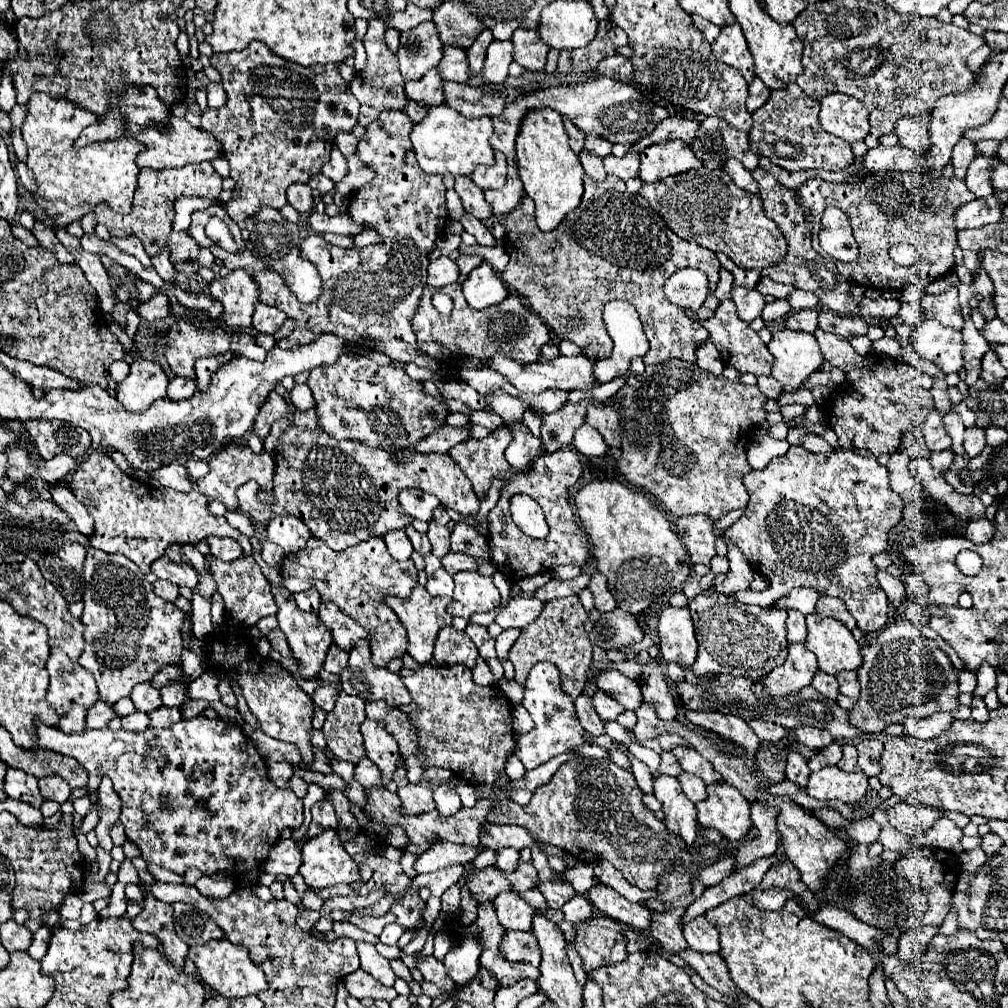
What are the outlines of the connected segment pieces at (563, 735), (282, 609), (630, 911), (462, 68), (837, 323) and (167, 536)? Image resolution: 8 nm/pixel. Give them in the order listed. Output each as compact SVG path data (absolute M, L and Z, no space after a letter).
M543 661L531 669L531 673L525 681L523 707L529 711L529 715L535 721L533 731L519 735L517 745L515 745L515 755L525 765L527 771L547 763L549 759L553 759L565 751L573 751L575 747L589 743L585 739L585 729L581 727L581 723L577 719L573 697L561 687L561 677L559 677L557 667L553 667L553 663Z
M271 585L271 591L273 591L273 597L275 597L275 603L279 607L279 613L277 613L277 619L279 619L279 629L287 635L287 643L293 651L293 657L301 663L299 667L299 675L305 677L305 679L313 679L319 675L319 669L325 661L325 655L327 655L327 649L329 645L333 643L333 637L329 635L329 627L321 625L319 619L317 619L317 613L305 613L301 611L297 605L295 605L295 599L289 591L285 591L283 585Z
M595 885L591 891L587 891L587 897L601 913L639 931L647 931L651 927L653 917L657 915L655 911L647 909L641 903L627 901L625 897L621 897L615 889L607 885Z
M445 47L445 55L441 59L441 73L443 79L449 81L461 81L469 79L469 61L467 61L467 49L457 47Z
M819 311L819 329L841 337L853 337L853 335L865 335L867 323L861 317L843 317L831 311Z
M93 451L73 473L71 473L71 491L73 495L85 505L89 515L95 519L95 533L91 537L91 547L101 549L105 553L123 553L131 561L135 561L141 569L141 573L149 573L149 565L159 559L165 549L173 543L199 543L209 535L217 537L231 537L237 539L239 533L229 527L225 517L213 517L207 511L207 497L193 489L191 493L176 492L171 488L155 488L137 477L129 477L123 473L111 457L107 457L103 451Z

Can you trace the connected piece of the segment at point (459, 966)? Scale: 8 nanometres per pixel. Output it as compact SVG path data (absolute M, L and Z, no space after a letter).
M463 939L461 943L453 945L443 959L447 975L457 985L469 983L469 979L473 979L473 975L477 975L479 971L479 955L481 955L481 945L471 939Z

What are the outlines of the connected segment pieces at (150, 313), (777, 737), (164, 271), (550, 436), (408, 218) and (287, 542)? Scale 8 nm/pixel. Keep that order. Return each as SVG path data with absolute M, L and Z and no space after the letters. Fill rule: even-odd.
M157 293L157 295L153 295L149 301L137 305L135 311L137 311L137 315L139 315L141 319L153 323L153 321L163 319L163 317L169 315L169 299L167 299L167 295Z
M751 717L751 719L747 719L747 723L749 723L749 727L755 731L755 735L761 741L775 743L775 741L783 741L787 737L787 729L785 727L769 723L769 721L761 719L761 717Z
M164 249L159 255L151 258L152 266L159 276L166 282L172 283L176 277L176 271L169 261L170 251Z
M589 399L581 401L579 405L567 403L563 409L555 411L555 413L549 413L549 415L539 413L543 417L541 439L545 443L547 453L553 453L553 451L569 447L575 429L585 423L587 405L589 405Z
M383 111L367 127L365 137L357 145L359 159L375 171L375 177L373 181L351 193L347 213L353 217L355 223L369 223L369 229L381 235L381 243L363 249L343 249L325 243L315 233L311 233L301 243L301 255L305 255L305 259L309 259L317 267L323 281L323 293L317 303L299 303L293 291L285 287L285 279L281 279L277 271L265 269L251 251L241 247L241 229L227 215L225 207L211 205L209 209L193 213L193 221L189 227L191 237L201 247L211 249L217 259L225 261L225 267L245 267L259 281L259 301L279 307L287 313L287 317L297 321L295 331L287 339L279 339L277 345L281 349L293 349L301 343L309 343L313 341L311 335L317 337L331 333L345 335L345 339L361 339L361 335L365 335L365 339L377 339L377 343L381 343L381 353L391 359L429 367L435 373L441 371L439 363L417 347L415 333L411 329L417 301L421 299L425 289L429 253L435 249L437 235L447 225L445 185L441 181L441 175L427 175L421 171L409 139L413 125L415 123L409 119L409 115L405 115L405 111ZM209 217L219 217L229 227L239 247L237 253L221 249L205 235L205 225Z
M293 515L275 517L267 525L267 539L277 543L287 555L305 547L309 537L311 537L309 527L305 527L305 523L301 523L301 519Z

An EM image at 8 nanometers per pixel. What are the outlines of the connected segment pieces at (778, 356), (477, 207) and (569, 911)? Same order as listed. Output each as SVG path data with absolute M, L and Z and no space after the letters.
M779 329L773 333L773 339L767 347L775 357L771 375L785 389L793 391L799 389L799 385L813 371L819 371L825 361L815 335L809 335L805 331Z
M467 175L455 177L455 191L459 193L467 213L475 215L481 221L487 221L491 217L491 207L483 199L483 189L479 189L471 177L467 177Z
M575 895L573 899L569 899L563 907L563 913L565 913L565 921L571 921L571 923L585 923L593 917L593 905L589 903L589 899L585 899L585 895Z

